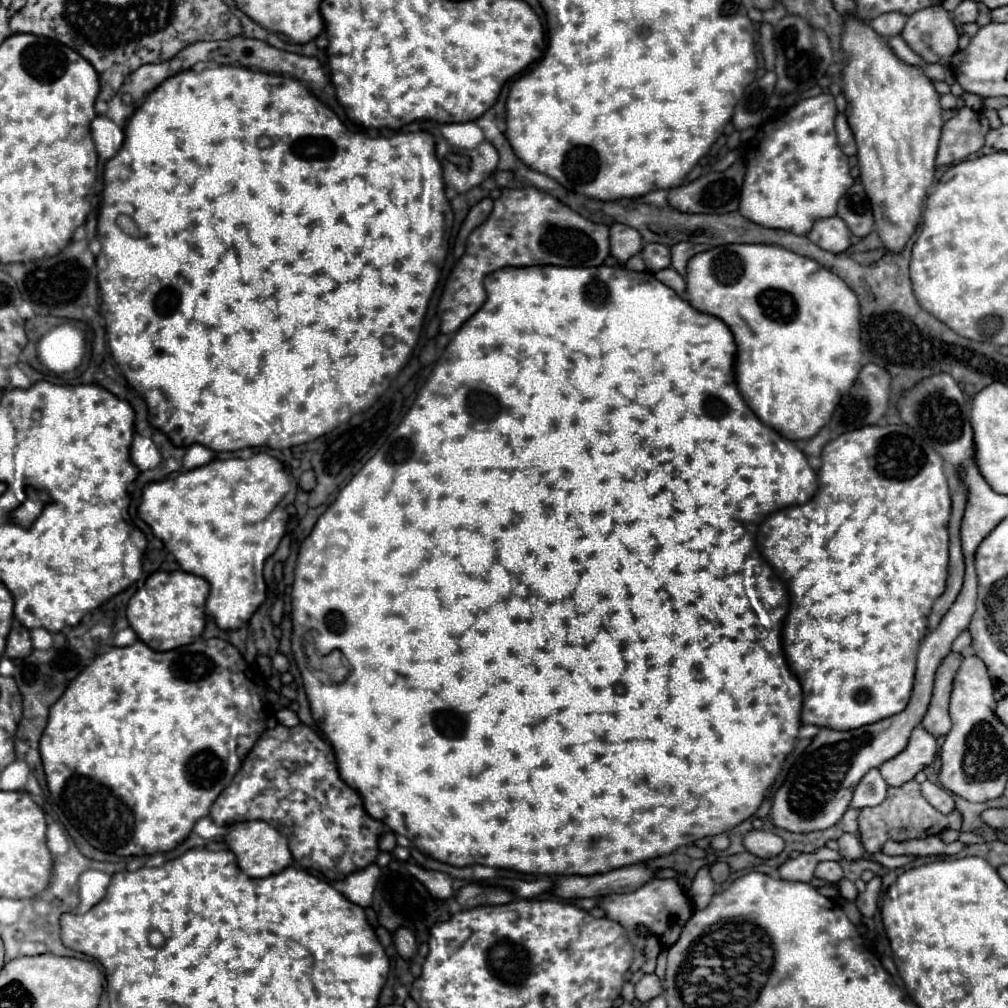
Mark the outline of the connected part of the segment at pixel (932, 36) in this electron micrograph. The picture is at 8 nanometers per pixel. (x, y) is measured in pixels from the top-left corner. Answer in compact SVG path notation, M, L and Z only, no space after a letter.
M931 6L909 16L901 36L925 62L943 66L951 62L959 40L951 14L941 6Z

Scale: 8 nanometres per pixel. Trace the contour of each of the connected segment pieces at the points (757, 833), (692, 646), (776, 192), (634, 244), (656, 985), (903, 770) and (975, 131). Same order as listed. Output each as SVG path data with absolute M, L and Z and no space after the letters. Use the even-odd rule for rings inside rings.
M751 830L743 838L743 846L747 852L759 858L771 858L771 856L777 856L785 844L777 834L771 834L765 830Z
M529 266L529 268L503 268L503 270L497 270L497 272L493 272L493 274L489 274L489 276L487 276L487 278L485 278L485 292L487 292L487 300L485 300L485 304L483 304L483 306L481 306L481 308L479 308L479 312L477 312L477 314L473 314L473 316L471 316L471 318L469 318L469 320L467 320L467 322L465 322L465 324L463 324L463 326L461 326L461 328L459 328L459 332L457 332L457 334L455 334L455 336L453 336L453 340L451 340L451 342L449 342L449 346L447 346L447 350L445 350L445 354L443 354L443 356L445 356L445 358L443 358L443 362L439 362L439 366L435 366L435 370L433 370L433 374L431 374L431 376L429 376L429 380L427 380L427 384L425 384L425 386L423 386L423 390L421 390L421 392L419 392L419 396L417 396L417 400L415 400L415 402L413 402L413 406L415 406L415 408L411 408L411 410L409 410L409 414L407 414L407 416L405 416L405 418L403 418L403 422L401 422L401 424L399 424L399 426L397 426L397 428L395 428L395 432L393 432L393 434L391 434L391 436L389 436L389 440L387 440L387 442L385 442L385 444L383 444L383 446L381 446L381 448L379 448L379 452L377 452L377 454L375 454L375 456L373 456L373 458L371 458L371 460L369 460L369 462L367 462L367 464L365 464L365 466L363 466L363 468L361 468L361 470L359 470L359 472L357 472L357 474L355 474L355 476L353 476L353 478L351 478L351 482L349 482L349 484L347 484L347 486L345 486L345 488L341 488L341 492L339 492L339 494L337 494L337 500L335 500L335 502L333 502L333 504L331 504L331 506L329 506L329 508L327 508L327 512L325 512L325 514L323 514L323 516L319 516L319 520L317 520L317 524L315 524L315 528L313 528L313 532L311 532L311 534L309 534L309 536L307 536L307 538L305 538L305 540L303 540L303 544L301 544L301 550L299 550L299 558L297 558L297 566L295 566L295 571L294 571L294 581L293 581L293 585L292 585L292 592L291 592L291 596L292 596L292 614L291 614L291 618L292 618L292 636L291 636L291 647L292 647L292 651L293 651L293 656L294 656L294 658L295 658L295 664L297 664L297 668L299 668L299 672L301 672L301 676L303 676L303 684L305 684L305 692L307 692L307 698L309 698L309 702L311 702L311 712L313 712L313 718L315 718L315 720L317 720L317 724L319 724L319 728L321 728L321 732L323 732L323 734L325 734L325 736L327 736L327 740L329 740L329 742L331 742L331 746L333 746L333 750L335 750L335 756L337 756L337 766L339 766L339 774L341 774L341 778L343 778L343 780L345 780L345 782L347 782L347 784L349 784L349 786L351 786L351 788L353 788L353 790L355 790L355 792L359 792L359 796L361 796L361 798L363 798L363 804L365 804L365 810L367 810L367 812L369 812L369 814L371 814L371 816L373 816L373 818L375 818L375 819L376 819L376 820L379 820L379 821L380 821L380 822L383 822L383 824L387 824L387 826L389 826L389 828L391 828L391 830L393 830L393 832L395 832L395 834L401 834L401 836L405 836L405 838L407 838L407 840L411 840L411 842L413 842L413 844L415 844L415 848L419 848L419 850L421 850L421 852L423 852L423 854L427 854L427 856L431 856L431 858L435 858L435 860L439 860L439 862L447 862L447 864L451 864L451 866L475 866L475 864L483 864L483 866L493 866L493 868L509 868L509 870L517 870L517 872L523 872L523 874L549 874L549 876L557 876L557 874L561 874L561 876L573 876L573 874L579 874L579 876L593 876L593 874L603 874L603 872L611 872L611 870L615 870L615 868L623 868L623 866L631 866L631 864L637 864L637 862L645 862L645 860L653 860L653 858L659 858L659 856L665 856L665 854L671 854L671 852L675 852L675 850L677 850L677 848L681 848L681 846L689 846L689 844L693 844L693 842L695 842L695 840L699 840L699 838L707 838L707 836L717 836L717 834L723 834L723 832L729 832L729 830L733 830L733 828L735 828L735 826L737 826L737 824L741 824L741 822L743 822L743 820L747 820L747 818L751 818L751 816L753 816L753 814L755 814L755 812L757 812L757 810L759 810L759 806L761 806L761 804L763 804L763 800L765 800L765 794L767 794L767 790L769 790L769 788L771 788L771 786L773 786L773 782L775 782L775 778L777 778L777 774L779 774L779 770L781 770L781 762L783 762L783 760L785 760L785 758L787 758L787 754L789 754L789 752L791 752L791 750L793 750L793 748L795 748L795 742L797 742L797 736L799 736L799 728L801 728L801 702L803 702L803 694L801 694L801 684L799 684L799 680L797 680L797 676L795 676L795 674L793 674L793 672L791 672L791 670L789 670L789 666L787 666L787 660L785 660L785 654L783 654L783 646L781 646L781 630L783 630L783 622L785 622L785 616L787 616L787 614L789 614L789 608L791 608L791 596L789 596L789 590L787 590L787 586L785 586L785 582L783 582L783 580L781 580L781 578L779 578L779 576L777 576L777 574L775 574L775 570L771 570L771 566L769 566L769 562L767 562L767 560L765 560L765 558L763 558L763 556L761 556L761 554L759 554L759 548L757 548L757 544L755 544L755 532L753 532L753 528L757 528L757 526L759 526L759 520L761 520L761 518L763 518L763 516L767 516L767 514L771 514L771 512L775 512L775 510L781 510L781 508L785 508L785 506L795 506L795 502L797 502L797 504L805 504L805 502L807 502L807 500L811 500L811 498L813 498L813 494L815 494L815 490L817 490L817 474L815 474L815 470L813 470L813 468L809 468L809 464L807 464L807 458L805 458L805 454L803 454L803 452L801 452L801 450L799 450L799 448L797 448L797 446L795 446L795 444L793 444L793 442L791 442L791 440L785 440L785 438L783 438L783 436L781 436L781 434L779 434L779 432L775 432L775 430L773 430L773 428L769 428L769 426L765 426L765 424L763 424L763 422L761 422L761 420L759 420L759 418L757 418L757 416L755 416L755 414L753 414L753 412L751 412L751 414L749 414L749 408L735 408L735 410L727 410L727 390L731 390L731 386L727 386L727 382L735 382L735 372L733 372L733 364L735 364L735 352L737 352L737 344L735 344L735 340L733 340L733 334L731 334L731 330L729 330L729 328L727 328L727 324L725 324L725 322L723 322L723 320L719 320L719 318L715 318L715 316L711 316L711 314L703 314L703 312L699 312L699 310L695 310L695 308L691 308L691 306L689 306L689 304L687 304L687 302L685 302L685 300L681 300L681 298L679 298L679 296L677 296L677 294L675 294L675 292L673 292L673 290L671 290L671 288L669 288L669 286L663 286L663 282L659 282L659 280L657 280L657 278L655 278L655 276L653 276L653 274L651 274L651 272L631 272L631 270L627 270L627 268L611 268L611 266L597 266L597 268L563 268L563 266ZM313 626L315 626L315 636L313 636L313 638L327 638L327 634L339 634L339 638L329 638L329 640L322 640L322 645L320 645L320 648L322 648L322 651L323 651L323 650L325 650L325 651L326 651L326 650L328 650L328 648L329 648L329 647L330 647L330 645L331 645L331 644L333 644L333 643L334 643L334 641L335 641L335 640L336 640L336 645L337 645L337 640L338 640L338 644L339 644L339 650L340 650L340 651L341 651L341 652L342 652L342 653L343 653L343 654L344 654L344 656L345 656L345 658L347 658L347 660L349 660L349 664L351 664L351 668L353 668L353 670L351 670L351 674L349 674L349 676L347 676L347 680L345 680L345 682L341 682L341 684L337 684L337 688L335 688L335 690L333 690L333 684L321 684L321 682L319 682L319 680L317 680L317 678L315 678L315 676L313 676L313 672L311 672L311 670L309 670L309 668L307 668L307 664L305 664L305 654L303 654L303 646L302 646L302 640L303 640L303 638L304 638L304 635L305 635L305 634L306 634L306 632L307 632L307 631L308 631L308 630L310 630L310 628L311 628L311 632L313 632Z
M819 94L795 104L781 118L759 128L755 154L747 158L739 212L765 226L793 234L809 234L819 218L835 216L839 198L853 186L849 160L841 152L835 132L835 98Z
M613 224L611 226L611 256L625 264L631 256L635 256L643 248L643 240L637 230L625 226L625 224Z
M645 974L637 984L635 984L635 994L637 994L637 1000L639 1002L649 1002L653 1000L655 996L659 996L663 992L661 988L661 980L655 976L655 974Z
M917 726L911 732L907 748L895 758L881 764L879 772L885 778L885 782L889 782L889 786L901 786L903 782L913 780L915 774L921 772L925 766L929 766L935 760L935 754L937 754L935 736Z
M967 106L959 108L957 114L943 124L937 164L955 164L977 152L983 146L987 132L989 120L983 112Z

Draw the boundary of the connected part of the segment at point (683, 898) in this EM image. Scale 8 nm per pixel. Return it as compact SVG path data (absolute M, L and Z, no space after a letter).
M653 878L651 882L647 882L647 886L641 886L639 890L633 890L627 894L607 894L607 896L599 898L597 906L601 910L605 910L607 918L619 922L629 932L629 936L635 936L639 926L647 928L651 934L655 934L659 938L663 948L669 948L679 940L683 926L695 912L689 896L685 894L685 890L677 878L669 878L669 880Z

